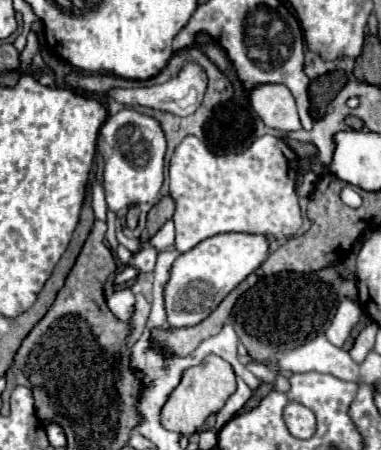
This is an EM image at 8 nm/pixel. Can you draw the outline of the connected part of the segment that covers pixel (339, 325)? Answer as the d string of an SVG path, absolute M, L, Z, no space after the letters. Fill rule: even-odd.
M344 300L337 306L336 316L326 330L326 338L334 346L342 346L350 336L353 326L355 326L362 314L361 307L356 301Z

